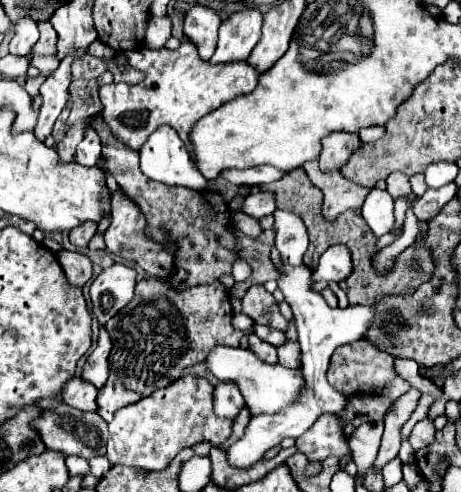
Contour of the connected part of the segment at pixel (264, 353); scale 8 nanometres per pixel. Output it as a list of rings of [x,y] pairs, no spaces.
[[[254,333],[248,337],[248,343],[250,343],[250,349],[256,353],[256,356],[262,361],[270,364],[277,364],[277,350],[276,347],[264,343],[262,339],[258,339]]]

